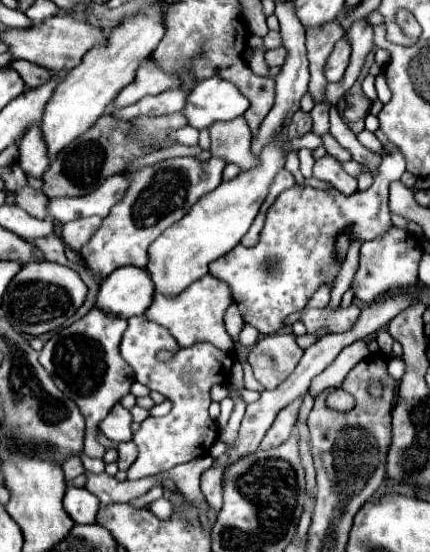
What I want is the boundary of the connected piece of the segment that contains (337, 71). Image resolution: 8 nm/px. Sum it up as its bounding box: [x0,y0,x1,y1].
[325,39,351,83]

